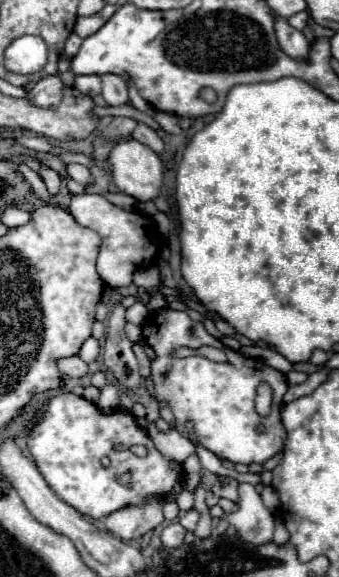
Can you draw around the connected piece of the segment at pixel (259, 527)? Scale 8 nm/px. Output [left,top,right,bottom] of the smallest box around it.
[225,484,273,544]

